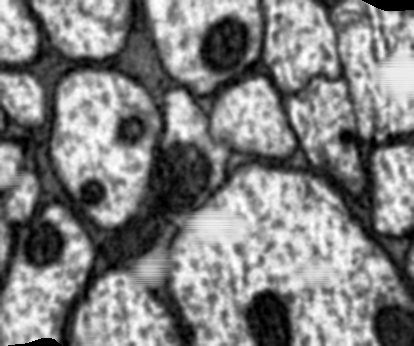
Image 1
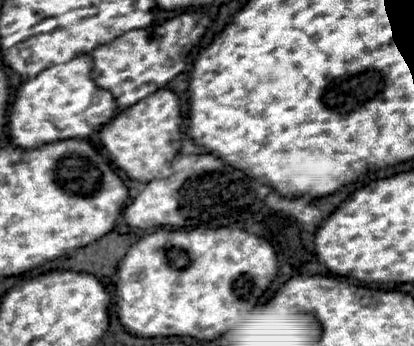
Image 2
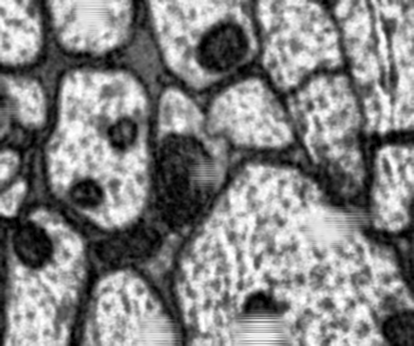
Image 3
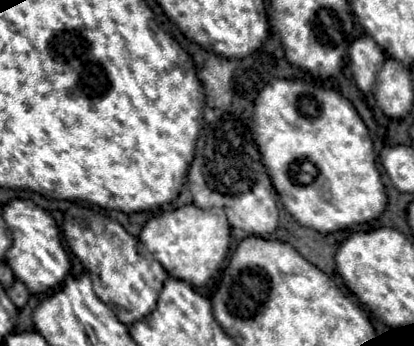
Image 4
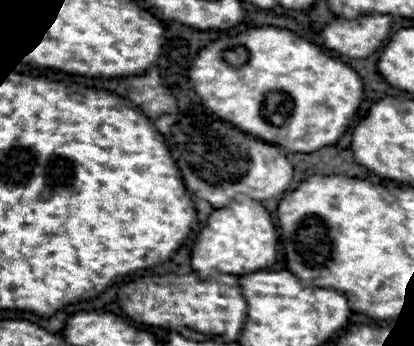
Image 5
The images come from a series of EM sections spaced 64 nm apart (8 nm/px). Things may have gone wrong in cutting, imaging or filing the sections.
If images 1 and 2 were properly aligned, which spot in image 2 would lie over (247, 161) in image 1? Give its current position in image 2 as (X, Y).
(187, 138)

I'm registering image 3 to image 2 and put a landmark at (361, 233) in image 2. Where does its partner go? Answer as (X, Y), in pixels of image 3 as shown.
(130, 314)

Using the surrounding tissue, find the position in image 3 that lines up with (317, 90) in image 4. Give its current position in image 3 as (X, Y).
(67, 203)

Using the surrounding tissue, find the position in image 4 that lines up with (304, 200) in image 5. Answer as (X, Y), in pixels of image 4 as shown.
(266, 254)

